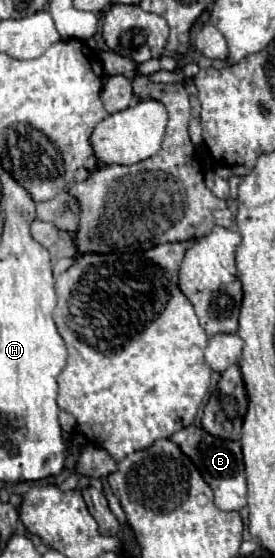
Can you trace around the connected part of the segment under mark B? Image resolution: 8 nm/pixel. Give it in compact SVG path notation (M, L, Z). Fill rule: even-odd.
M200 426L182 428L172 436L172 440L182 448L182 452L192 458L204 480L214 490L214 504L224 512L238 512L246 506L246 474L242 464L242 450L238 442L220 440L204 432Z

